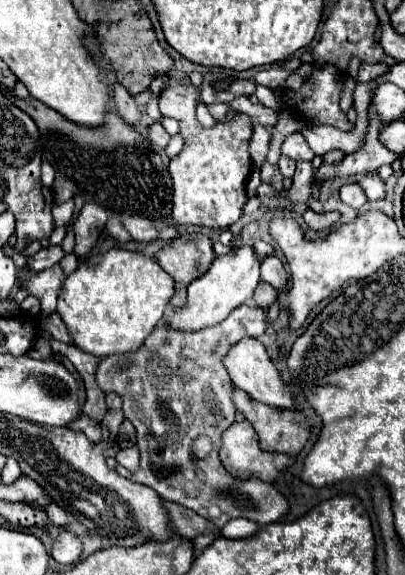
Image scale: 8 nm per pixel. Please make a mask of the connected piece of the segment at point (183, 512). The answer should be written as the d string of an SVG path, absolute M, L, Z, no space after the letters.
M165 503L175 531L185 539L195 539L203 533L217 533L217 525L209 519L203 519L201 515L195 515L193 511L187 511L187 507L179 507L175 503Z

